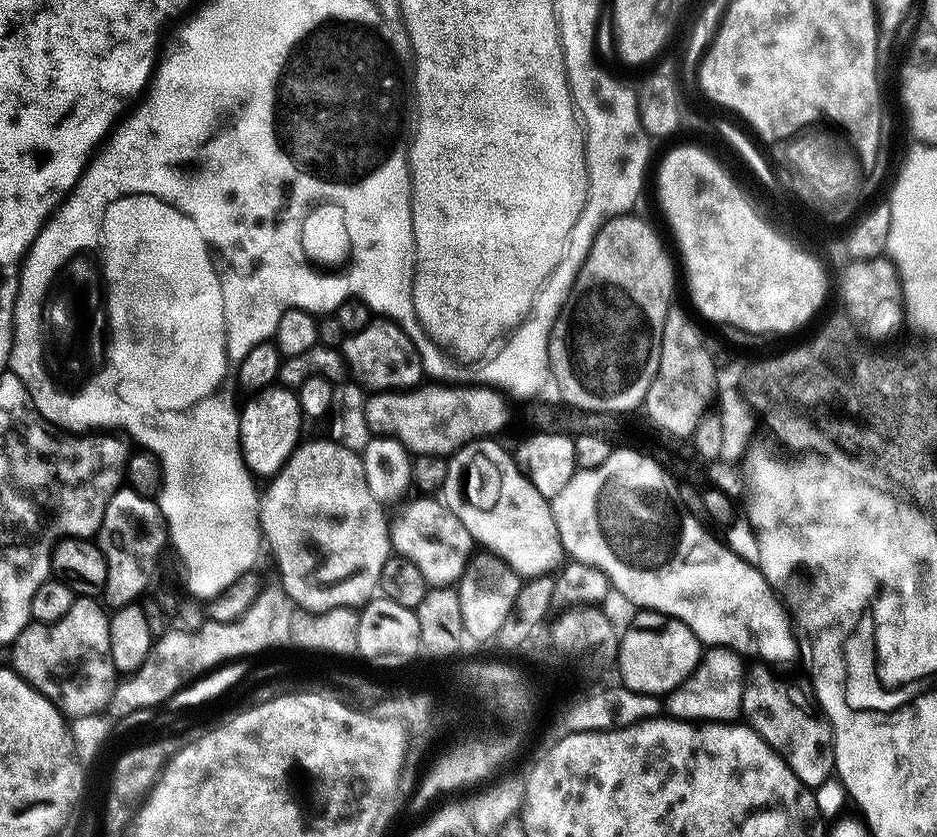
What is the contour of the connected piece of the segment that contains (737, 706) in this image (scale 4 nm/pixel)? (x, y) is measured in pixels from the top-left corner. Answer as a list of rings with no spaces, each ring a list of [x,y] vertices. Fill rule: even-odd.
[[[712,646],[701,655],[698,666],[678,685],[666,700],[668,708],[677,720],[693,722],[736,722],[744,711],[744,681],[746,660],[733,648]]]

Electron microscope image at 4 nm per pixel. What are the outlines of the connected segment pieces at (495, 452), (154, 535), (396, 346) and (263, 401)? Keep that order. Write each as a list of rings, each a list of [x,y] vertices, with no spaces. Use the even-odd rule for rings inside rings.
[[[495,439],[475,440],[452,453],[442,503],[470,530],[481,549],[495,552],[522,578],[553,573],[566,553],[558,538],[549,497],[538,494],[516,464],[516,457]]]
[[[122,486],[110,498],[100,523],[98,543],[108,563],[108,582],[106,585],[107,603],[113,609],[139,601],[140,591],[147,586],[148,576],[156,568],[164,544],[169,543],[168,525],[160,512],[155,499],[138,494],[133,488]]]
[[[373,319],[362,330],[343,337],[342,355],[347,367],[352,368],[356,380],[365,384],[368,390],[386,392],[389,390],[411,390],[425,379],[422,358],[410,342],[410,338],[392,320]]]
[[[269,386],[249,395],[240,408],[240,449],[244,465],[257,477],[271,478],[287,462],[297,444],[301,443],[300,410],[297,393],[283,386]]]

